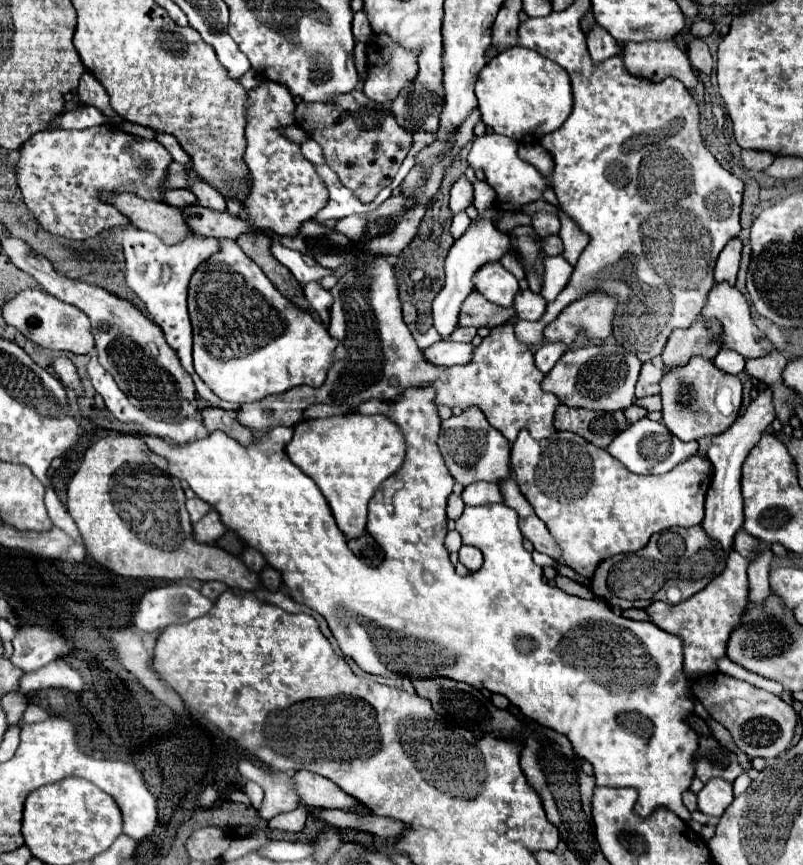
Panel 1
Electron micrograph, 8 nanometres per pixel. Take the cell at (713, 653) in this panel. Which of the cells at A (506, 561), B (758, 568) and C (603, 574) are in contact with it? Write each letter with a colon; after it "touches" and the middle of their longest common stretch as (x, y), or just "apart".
A: touches (663, 630)
B: touches (747, 582)
C: touches (709, 582)

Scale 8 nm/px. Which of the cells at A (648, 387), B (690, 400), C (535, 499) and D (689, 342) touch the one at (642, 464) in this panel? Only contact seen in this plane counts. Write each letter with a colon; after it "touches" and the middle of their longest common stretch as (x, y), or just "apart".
A: apart
B: touches (675, 434)
C: touches (645, 474)
D: apart

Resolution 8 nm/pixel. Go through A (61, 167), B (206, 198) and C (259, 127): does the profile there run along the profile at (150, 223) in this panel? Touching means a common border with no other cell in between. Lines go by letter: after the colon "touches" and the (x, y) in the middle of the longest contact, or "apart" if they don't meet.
A: touches (135, 195)
B: apart
C: touches (187, 223)

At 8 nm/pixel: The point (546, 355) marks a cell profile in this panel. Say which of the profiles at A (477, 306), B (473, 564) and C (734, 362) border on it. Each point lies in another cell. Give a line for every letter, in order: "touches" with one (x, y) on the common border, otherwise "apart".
A: apart
B: apart
C: apart

